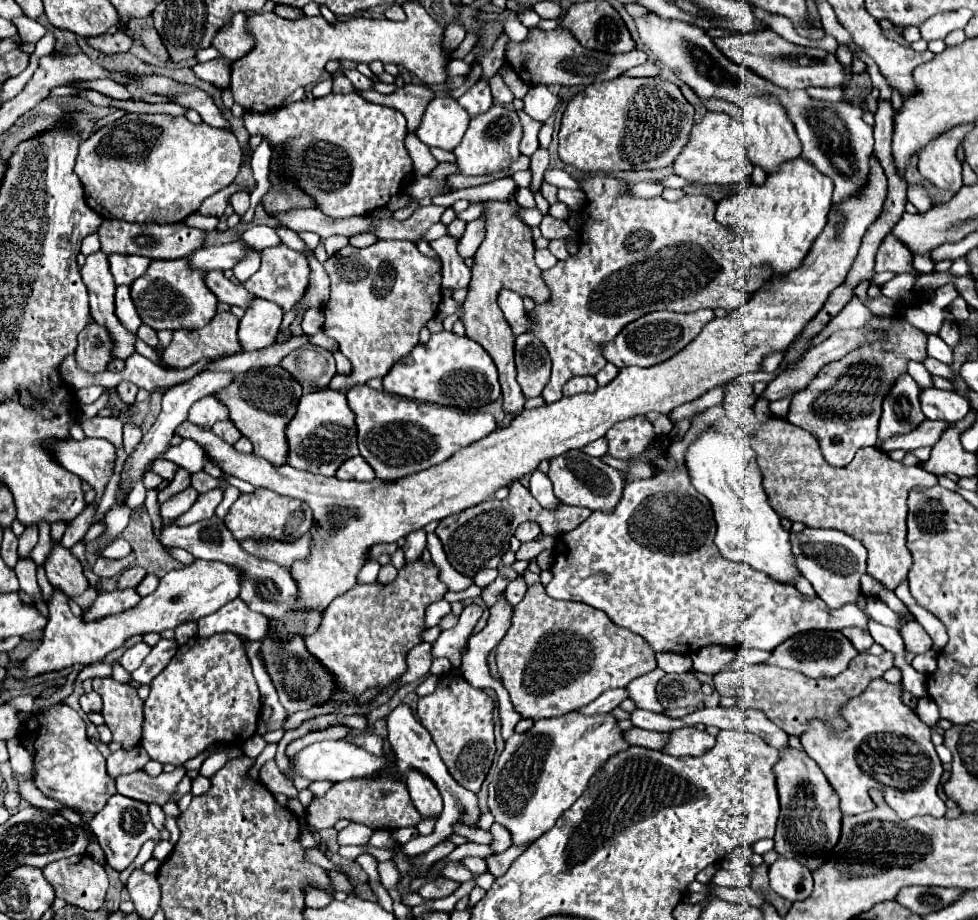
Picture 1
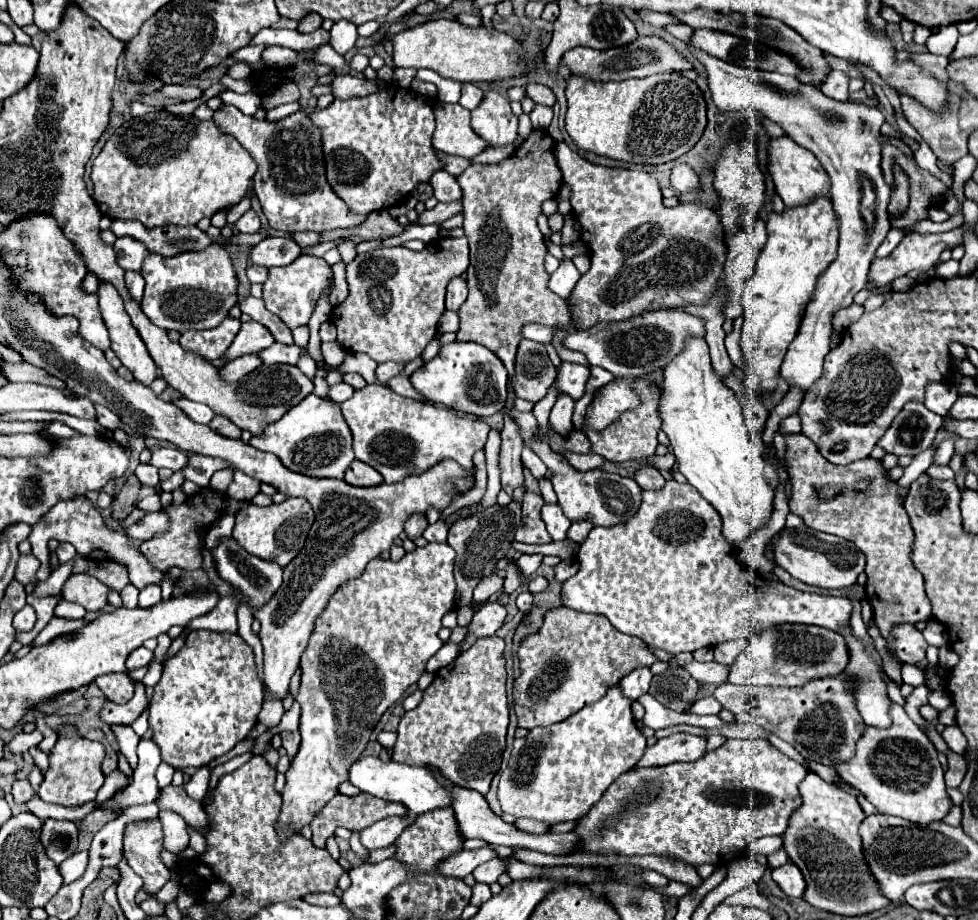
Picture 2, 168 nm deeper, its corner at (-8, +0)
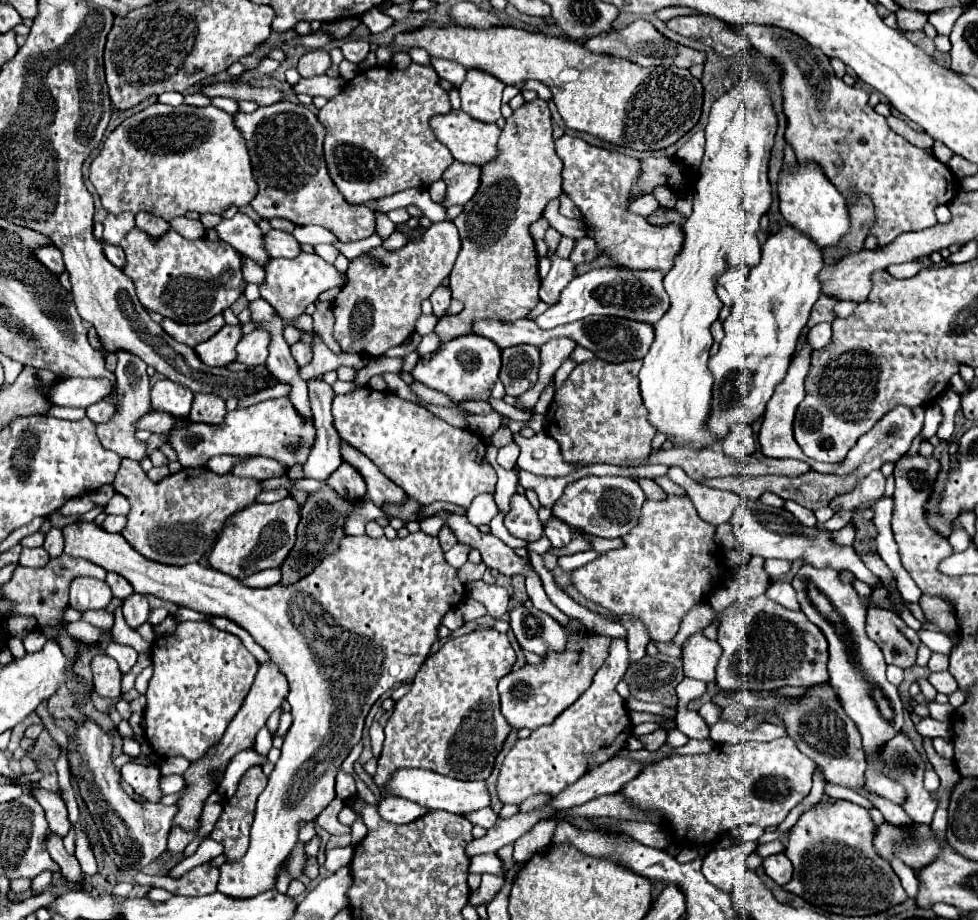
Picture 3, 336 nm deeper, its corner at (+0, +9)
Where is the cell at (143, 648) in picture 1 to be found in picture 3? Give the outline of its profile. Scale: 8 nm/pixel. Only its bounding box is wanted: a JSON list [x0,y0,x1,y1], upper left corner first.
[106,644,138,674]

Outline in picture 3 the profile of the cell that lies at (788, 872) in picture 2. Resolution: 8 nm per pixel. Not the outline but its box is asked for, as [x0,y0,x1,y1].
[764,854,792,884]

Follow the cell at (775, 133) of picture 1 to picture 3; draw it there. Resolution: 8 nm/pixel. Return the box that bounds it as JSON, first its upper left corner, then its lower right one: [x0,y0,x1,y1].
[778,164,850,248]

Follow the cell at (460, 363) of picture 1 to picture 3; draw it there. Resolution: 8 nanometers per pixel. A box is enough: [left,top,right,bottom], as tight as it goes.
[412,336,502,402]

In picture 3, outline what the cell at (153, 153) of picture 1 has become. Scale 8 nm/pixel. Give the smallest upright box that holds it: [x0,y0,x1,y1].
[90,104,258,220]

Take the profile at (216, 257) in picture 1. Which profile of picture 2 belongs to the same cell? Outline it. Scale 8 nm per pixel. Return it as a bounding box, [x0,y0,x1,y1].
[248,237,300,267]

